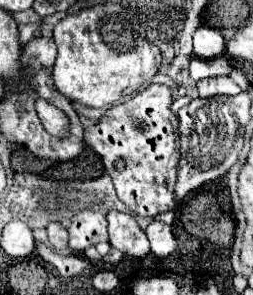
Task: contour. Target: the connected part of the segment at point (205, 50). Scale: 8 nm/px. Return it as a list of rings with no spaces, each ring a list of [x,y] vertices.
[[[200,25],[194,31],[194,55],[200,59],[214,59],[224,53],[226,41],[224,35],[218,29],[212,29],[208,25]]]

